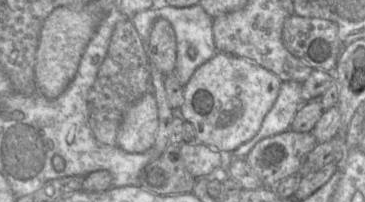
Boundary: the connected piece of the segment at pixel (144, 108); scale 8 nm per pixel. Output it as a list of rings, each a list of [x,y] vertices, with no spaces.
[[[148,91],[127,110],[117,133],[117,146],[128,153],[153,148],[158,124],[157,103]]]

